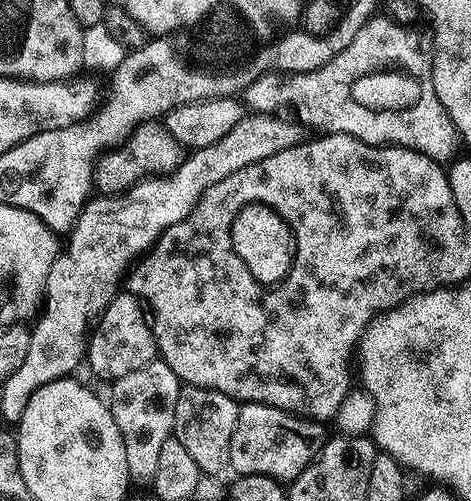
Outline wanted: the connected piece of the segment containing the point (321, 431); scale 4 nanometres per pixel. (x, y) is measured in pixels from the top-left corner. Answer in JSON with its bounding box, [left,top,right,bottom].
[230,404,328,482]

